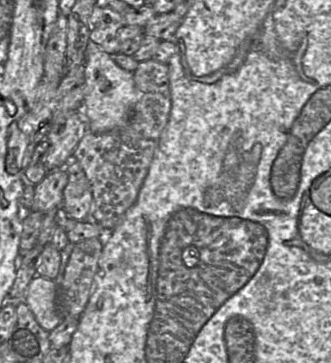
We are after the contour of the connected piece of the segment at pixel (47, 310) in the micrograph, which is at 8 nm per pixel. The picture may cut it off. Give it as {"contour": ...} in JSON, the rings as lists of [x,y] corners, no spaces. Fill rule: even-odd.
{"contour":[[[36,275],[24,296],[24,301],[37,322],[49,332],[63,321],[57,306],[57,293],[58,286],[54,280]]]}

